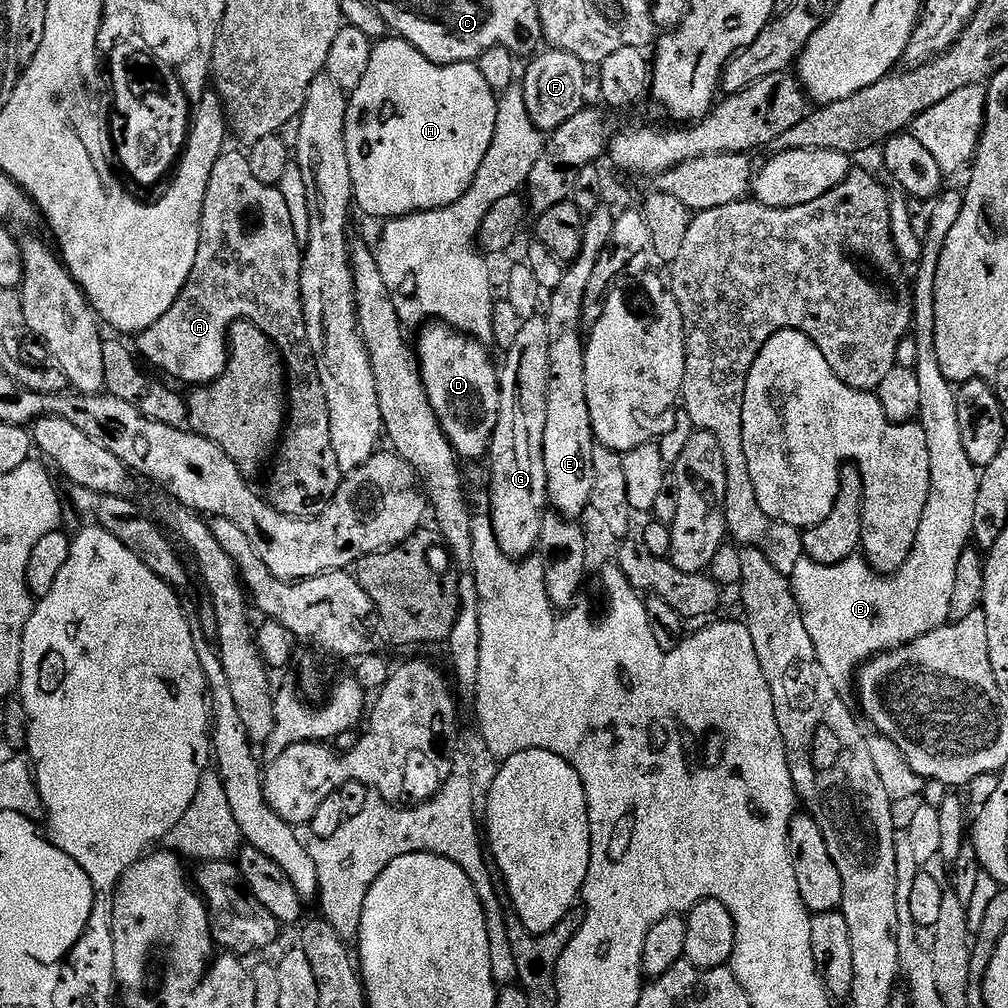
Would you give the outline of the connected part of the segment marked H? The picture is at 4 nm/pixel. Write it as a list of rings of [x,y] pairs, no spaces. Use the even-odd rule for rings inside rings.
[[[399,38],[388,39],[381,39],[373,47],[370,66],[366,66],[362,82],[348,97],[344,133],[355,207],[368,216],[395,218],[445,208],[470,190],[470,182],[474,182],[490,142],[494,142],[498,96],[475,63],[435,64],[413,44]]]

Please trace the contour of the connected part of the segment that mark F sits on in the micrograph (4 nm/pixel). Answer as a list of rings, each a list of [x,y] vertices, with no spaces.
[[[561,48],[547,51],[531,57],[532,65],[522,72],[522,87],[526,110],[534,126],[545,134],[551,134],[558,126],[562,126],[562,122],[570,122],[574,114],[585,108],[584,87],[588,84],[589,69],[578,58],[574,58],[574,54],[563,52]]]

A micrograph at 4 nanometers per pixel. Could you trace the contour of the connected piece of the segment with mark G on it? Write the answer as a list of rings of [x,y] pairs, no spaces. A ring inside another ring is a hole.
[[[544,316],[525,320],[514,346],[506,349],[500,374],[498,426],[492,435],[492,512],[490,519],[496,544],[508,557],[528,558],[537,551],[544,514],[549,507],[544,435],[546,398],[550,378],[550,334]]]

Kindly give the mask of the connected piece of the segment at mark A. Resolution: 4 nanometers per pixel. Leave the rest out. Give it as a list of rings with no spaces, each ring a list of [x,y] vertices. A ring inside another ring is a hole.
[[[226,150],[220,155],[218,162],[214,162],[210,186],[206,186],[200,219],[198,258],[194,258],[194,270],[190,270],[190,278],[186,278],[186,286],[182,286],[174,306],[170,306],[170,310],[166,310],[166,314],[162,314],[162,318],[158,318],[154,326],[135,337],[135,351],[141,357],[144,355],[154,367],[169,372],[174,379],[181,380],[184,384],[213,384],[228,365],[228,331],[232,321],[249,320],[260,325],[283,355],[287,388],[286,427],[271,465],[272,477],[268,480],[266,499],[282,514],[311,518],[326,510],[336,497],[342,473],[338,458],[334,455],[334,446],[330,442],[330,406],[326,406],[326,390],[322,390],[322,378],[318,374],[312,349],[307,345],[300,285],[303,261],[302,245],[298,238],[294,238],[294,222],[290,222],[290,209],[287,208],[286,198],[282,198],[279,187],[258,182],[243,151]],[[253,209],[257,211],[252,216],[256,225],[248,228],[244,214]]]

